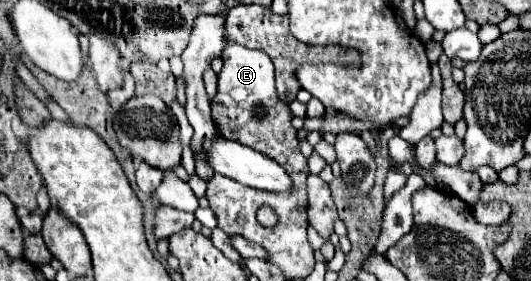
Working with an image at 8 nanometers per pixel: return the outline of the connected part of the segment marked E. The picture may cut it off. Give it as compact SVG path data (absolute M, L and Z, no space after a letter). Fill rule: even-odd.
M226 41L226 49L222 51L224 67L218 75L218 93L212 101L212 119L224 139L242 143L260 153L268 153L270 159L280 165L290 165L294 169L294 183L298 185L298 193L306 197L306 177L308 163L306 157L298 149L296 129L290 125L288 105L276 97L274 89L274 65L270 57L262 51L250 51L246 47L238 47L232 41ZM254 107L262 107L262 115L256 115Z

